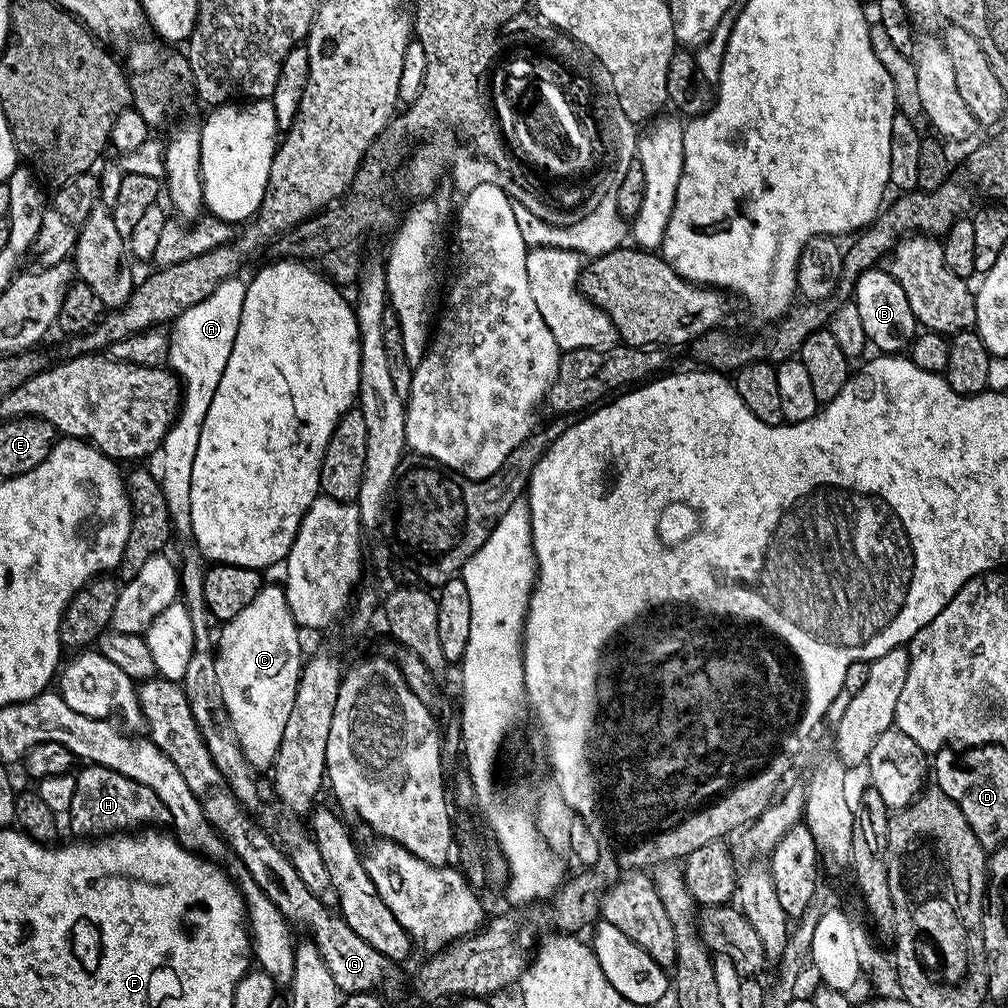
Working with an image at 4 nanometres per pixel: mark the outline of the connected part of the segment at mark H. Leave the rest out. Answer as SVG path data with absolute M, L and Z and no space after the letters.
M85 763L83 767L81 772L75 773L74 798L66 814L66 820L76 835L73 837L103 838L145 826L164 826L171 821L170 810L166 810L162 798L158 798L150 786L142 786L142 782L134 782L134 778L126 778L126 774L118 774L118 770L110 770L101 764Z

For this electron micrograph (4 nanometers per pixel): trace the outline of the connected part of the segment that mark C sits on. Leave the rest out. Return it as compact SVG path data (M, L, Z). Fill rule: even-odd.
M265 583L246 610L223 621L214 644L218 687L230 716L241 752L253 769L273 767L282 742L282 730L294 710L294 694L302 671L302 629L288 608L279 583Z

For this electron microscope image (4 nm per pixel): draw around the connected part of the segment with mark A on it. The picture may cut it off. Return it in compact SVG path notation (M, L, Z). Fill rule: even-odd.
M240 278L222 282L208 298L202 298L198 306L190 306L174 321L170 332L170 347L166 357L171 371L182 385L180 411L172 421L172 429L166 434L160 456L158 479L173 529L187 533L190 522L190 473L194 470L194 453L198 450L198 437L202 435L202 422L206 422L206 410L214 402L214 390L222 382L222 370L230 362L230 350L234 350L234 338L238 334L238 322L242 318L242 302L246 298L246 284Z

